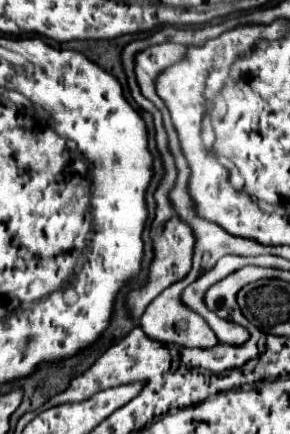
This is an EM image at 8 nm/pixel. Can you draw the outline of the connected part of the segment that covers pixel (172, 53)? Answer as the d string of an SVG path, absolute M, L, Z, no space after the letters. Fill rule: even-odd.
M164 42L160 46L152 46L144 52L140 52L136 56L136 76L138 76L138 84L140 84L140 90L142 94L152 100L158 110L162 112L164 116L164 126L166 126L166 132L168 132L168 140L170 140L170 148L176 150L176 146L180 146L180 140L178 140L178 134L176 134L176 128L170 120L170 112L168 108L164 106L162 98L156 94L156 78L170 66L178 64L180 60L186 58L186 46L182 44L174 44L174 42Z

